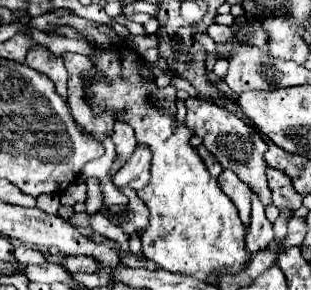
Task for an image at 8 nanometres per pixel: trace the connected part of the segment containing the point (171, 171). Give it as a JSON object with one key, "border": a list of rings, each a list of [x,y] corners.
{"border":[[[113,44],[109,48],[95,46],[95,56],[91,58],[93,70],[83,74],[83,80],[87,82],[87,98],[93,106],[95,116],[103,112],[113,112],[117,120],[127,122],[135,130],[135,138],[141,144],[147,144],[153,152],[151,158],[151,180],[149,184],[137,192],[137,196],[143,200],[143,204],[149,208],[149,226],[143,230],[141,242],[143,242],[143,256],[153,260],[157,266],[169,272],[183,272],[183,274],[235,274],[243,270],[249,262],[249,252],[245,250],[245,226],[239,220],[235,204],[231,204],[231,198],[219,188],[217,180],[209,176],[201,156],[197,150],[189,144],[191,130],[185,124],[177,124],[173,114],[167,114],[157,104],[153,104],[153,94],[159,90],[155,84],[155,78],[141,76],[141,56],[135,54],[133,48],[125,44]]]}

